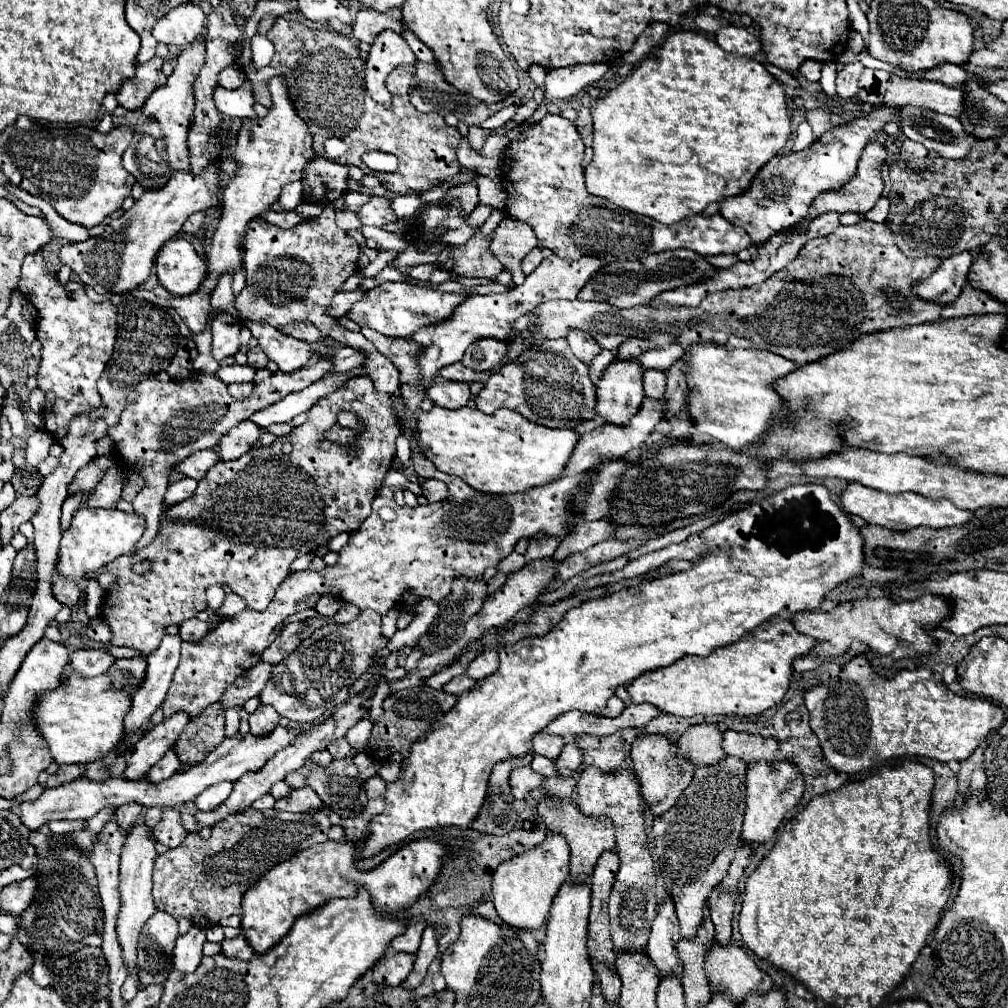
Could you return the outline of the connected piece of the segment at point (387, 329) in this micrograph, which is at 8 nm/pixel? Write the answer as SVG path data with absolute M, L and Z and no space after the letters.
M382 283L376 289L366 291L364 299L352 305L348 311L348 317L356 321L360 327L370 327L382 335L388 337L410 337L418 329L438 325L454 315L454 309L460 307L468 297L474 293L462 291L462 293L436 293L426 287L416 287L410 283Z

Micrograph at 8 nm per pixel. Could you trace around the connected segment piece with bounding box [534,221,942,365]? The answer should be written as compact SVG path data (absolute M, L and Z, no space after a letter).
M866 221L860 225L840 225L826 237L818 237L806 243L798 257L788 263L782 271L774 273L770 279L754 285L742 287L738 291L718 291L710 293L698 307L650 307L638 305L632 309L610 307L610 303L590 303L590 301L546 301L534 311L540 315L540 335L546 339L566 337L570 327L580 327L588 331L604 349L616 351L626 339L650 339L654 347L668 347L678 343L682 349L690 343L726 343L730 335L750 339L756 347L762 347L770 353L782 355L798 365L808 365L818 359L824 359L836 351L846 349L858 337L886 331L894 327L920 325L928 321L938 321L942 305L918 299L912 291L914 283L930 277L936 267L942 263L940 257L918 257L910 259L898 251L894 243L894 233L886 223Z

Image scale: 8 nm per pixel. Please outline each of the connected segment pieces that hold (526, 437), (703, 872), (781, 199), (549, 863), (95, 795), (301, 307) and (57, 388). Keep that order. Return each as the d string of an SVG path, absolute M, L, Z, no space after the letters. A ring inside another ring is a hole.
M434 405L432 411L418 415L418 445L422 447L424 455L444 473L452 473L460 477L470 487L484 491L484 493L516 493L516 491L528 491L530 487L546 485L562 477L562 471L566 469L568 459L574 453L574 447L580 439L580 435L572 429L550 429L536 425L522 415L518 415L512 409L498 409L492 415L486 415L474 407L462 407L462 409L444 409Z
M726 757L710 767L698 767L678 803L652 825L656 863L662 867L664 885L674 901L684 939L696 937L706 901L714 887L726 877L730 861L742 845L740 831L746 807L744 781L746 763L736 757Z
M872 111L872 115L868 117L852 119L826 131L824 139L814 141L802 151L772 157L756 173L746 191L720 201L720 215L724 219L730 219L730 223L746 229L756 243L764 243L774 233L786 231L806 217L810 203L814 203L820 193L838 191L838 187L844 187L850 181L850 177L858 169L858 159L862 157L866 143L870 143L872 133L882 129L884 123L886 117L880 111Z
M548 835L542 845L526 851L524 855L500 863L498 869L494 871L492 883L494 907L500 919L516 929L540 929L548 919L548 911L552 907L556 893L568 879L570 871L568 859L570 857L566 839L562 835Z
M310 723L310 725L298 725L296 729L290 727L276 727L270 735L262 735L264 739L258 739L250 733L242 735L240 731L232 737L224 737L224 741L200 763L190 767L186 773L176 773L166 781L160 783L150 783L150 781L128 781L128 779L106 779L102 783L90 781L90 779L76 779L70 783L64 783L60 787L54 789L46 789L36 801L26 801L20 805L20 819L28 829L38 829L40 825L48 823L50 819L90 819L94 817L100 809L106 807L120 807L124 803L130 801L138 801L144 807L176 807L180 803L188 803L192 801L198 793L202 793L208 785L220 783L220 781L236 781L240 779L240 775L248 773L248 771L258 771L270 757L274 757L278 753L278 749L282 751L282 747L288 747L290 743L294 743L294 739L298 739L300 733L306 733L306 729L314 727L318 723Z
M326 205L324 211L304 221L292 229L282 229L276 225L270 225L262 221L262 217L256 217L250 221L246 237L244 237L244 273L246 273L246 287L240 295L234 297L234 309L238 315L230 313L216 313L210 321L212 327L212 357L224 359L234 353L238 353L238 331L240 321L266 321L270 325L284 327L294 321L312 321L324 335L332 337L334 341L342 345L350 345L366 355L366 371L370 369L370 377L374 379L374 385L378 391L396 393L396 411L404 409L402 397L400 397L400 381L398 381L398 369L392 365L390 359L386 359L382 353L376 351L376 347L356 331L348 331L340 325L340 319L328 315L328 307L332 297L342 289L344 281L356 273L358 265L358 243L342 231L334 221L336 209L332 205Z
M40 251L24 259L18 291L22 291L26 299L38 309L36 335L42 343L42 367L38 387L46 393L46 407L42 415L46 429L54 435L54 439L60 439L66 435L70 419L100 405L96 381L110 361L116 343L118 309L110 301L90 301L84 285L80 283L72 281L62 287L54 279L54 275L46 273ZM66 289L70 289L74 297L68 297Z

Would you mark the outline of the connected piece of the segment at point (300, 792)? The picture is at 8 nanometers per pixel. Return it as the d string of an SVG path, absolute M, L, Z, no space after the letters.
M300 787L300 789L292 789L288 797L282 797L276 801L274 805L280 811L314 811L322 807L322 801L318 799L316 791L312 791L310 787Z

